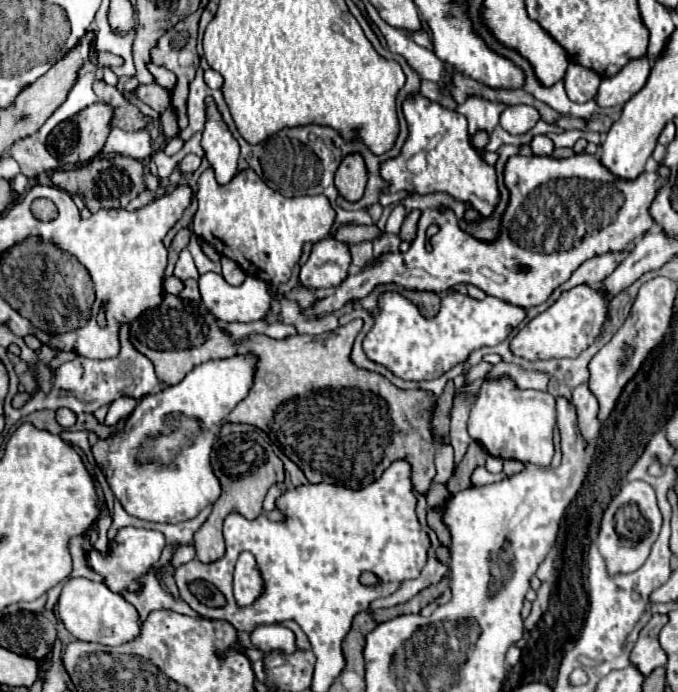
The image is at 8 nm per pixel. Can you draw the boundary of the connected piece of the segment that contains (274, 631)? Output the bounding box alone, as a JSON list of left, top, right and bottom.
[252,624,296,652]

